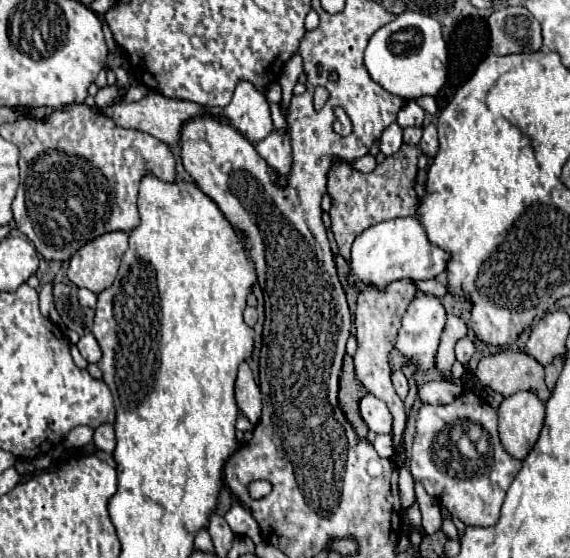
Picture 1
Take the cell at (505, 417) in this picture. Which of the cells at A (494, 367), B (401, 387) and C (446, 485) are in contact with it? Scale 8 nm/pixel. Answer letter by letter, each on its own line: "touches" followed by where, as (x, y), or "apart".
A: touches (530, 392)
B: apart
C: touches (499, 438)

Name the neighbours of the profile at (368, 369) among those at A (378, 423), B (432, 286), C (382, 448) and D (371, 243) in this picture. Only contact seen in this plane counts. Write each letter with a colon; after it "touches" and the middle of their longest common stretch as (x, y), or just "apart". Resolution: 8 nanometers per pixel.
A: touches (386, 406)
B: touches (415, 287)
C: touches (392, 443)
D: touches (388, 284)

